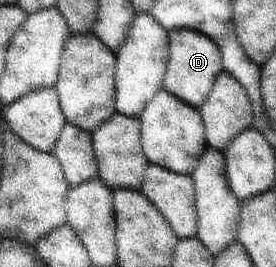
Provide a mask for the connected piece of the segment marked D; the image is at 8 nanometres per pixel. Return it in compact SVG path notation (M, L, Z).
M172 31L172 57L176 59L176 63L172 63L172 71L168 74L170 91L176 91L174 94L180 100L184 99L184 102L188 101L192 103L192 107L200 109L202 103L208 103L208 98L215 89L216 79L222 71L220 49L206 35L200 35L196 31Z

